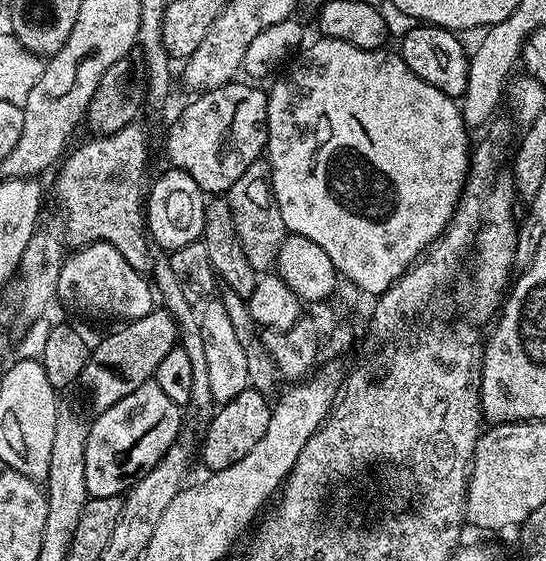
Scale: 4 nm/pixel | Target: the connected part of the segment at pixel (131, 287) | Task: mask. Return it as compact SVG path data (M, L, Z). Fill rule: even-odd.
M98 242L85 244L73 252L65 257L59 272L58 300L80 312L122 318L124 322L145 317L154 310L156 296L151 283L143 273L134 270L114 246Z

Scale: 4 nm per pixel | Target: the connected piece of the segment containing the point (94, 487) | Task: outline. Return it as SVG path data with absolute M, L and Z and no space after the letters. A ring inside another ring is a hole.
M149 382L138 386L134 394L126 394L122 402L114 402L110 410L99 413L95 417L96 421L91 421L85 444L86 490L89 497L120 496L127 493L128 489L137 484L143 476L150 474L150 470L158 466L166 450L170 450L170 446L181 439L180 412L182 412L181 405L170 402L162 386Z

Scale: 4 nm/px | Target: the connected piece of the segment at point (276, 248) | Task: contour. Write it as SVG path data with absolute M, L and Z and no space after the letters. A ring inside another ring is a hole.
M267 159L255 160L246 170L246 174L242 174L242 178L238 178L238 182L234 182L234 186L230 186L226 193L230 214L234 214L234 226L238 226L242 250L246 250L246 258L250 258L250 266L258 274L268 274L275 269L276 259L286 235L269 176Z

